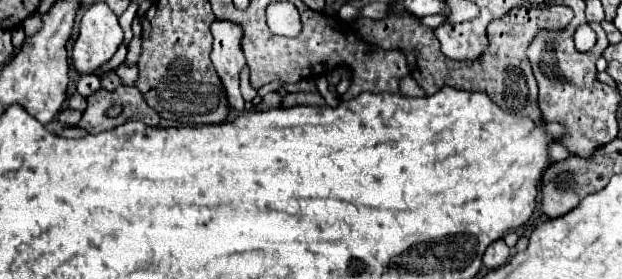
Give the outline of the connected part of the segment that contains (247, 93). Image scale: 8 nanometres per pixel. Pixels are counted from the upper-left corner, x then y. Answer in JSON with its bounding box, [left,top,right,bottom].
[240,68,256,102]

